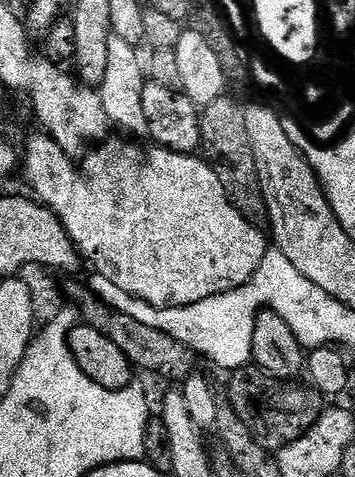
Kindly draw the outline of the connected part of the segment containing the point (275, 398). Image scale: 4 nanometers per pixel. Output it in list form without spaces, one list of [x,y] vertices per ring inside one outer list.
[[[255,366],[235,369],[229,376],[232,377],[228,380],[227,404],[234,414],[238,414],[238,418],[242,418],[242,422],[246,422],[246,426],[250,426],[250,434],[254,434],[256,441],[269,450],[285,448],[290,442],[302,438],[302,434],[318,422],[326,407],[325,397],[315,388],[303,388],[300,382],[276,380]]]

